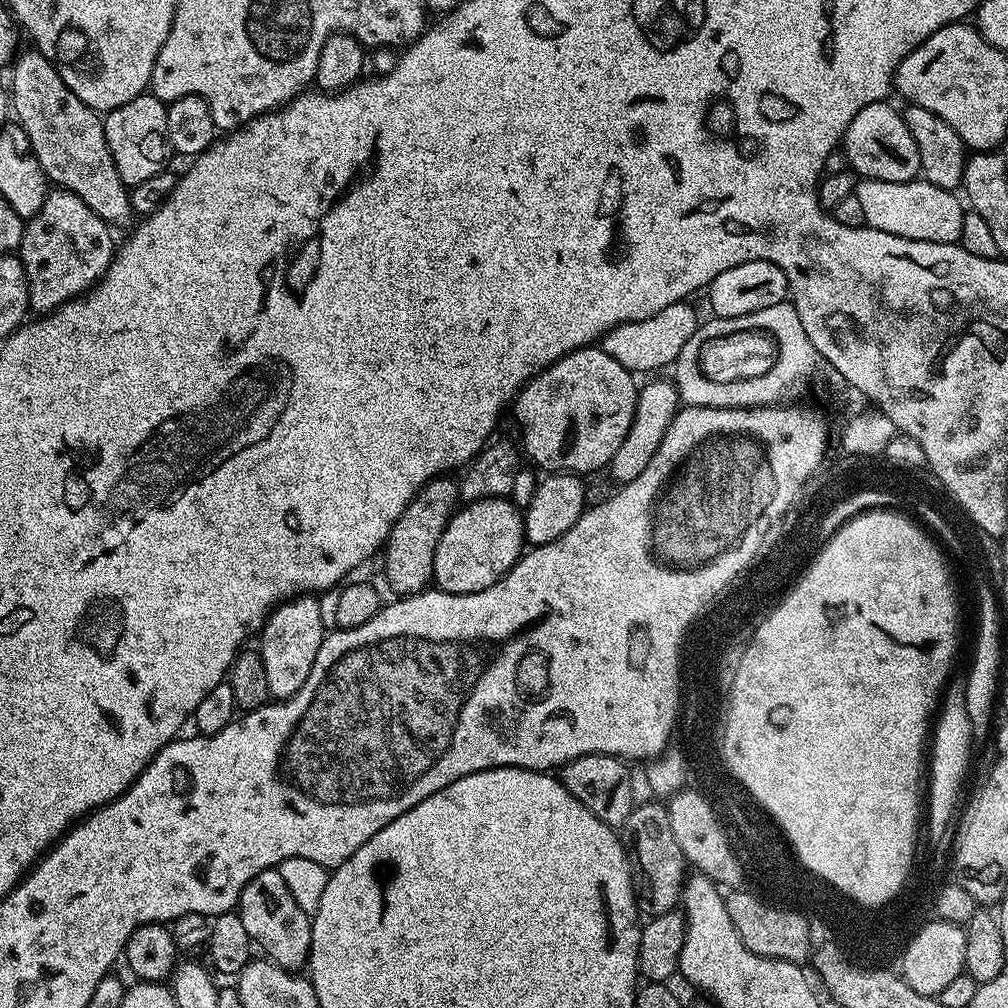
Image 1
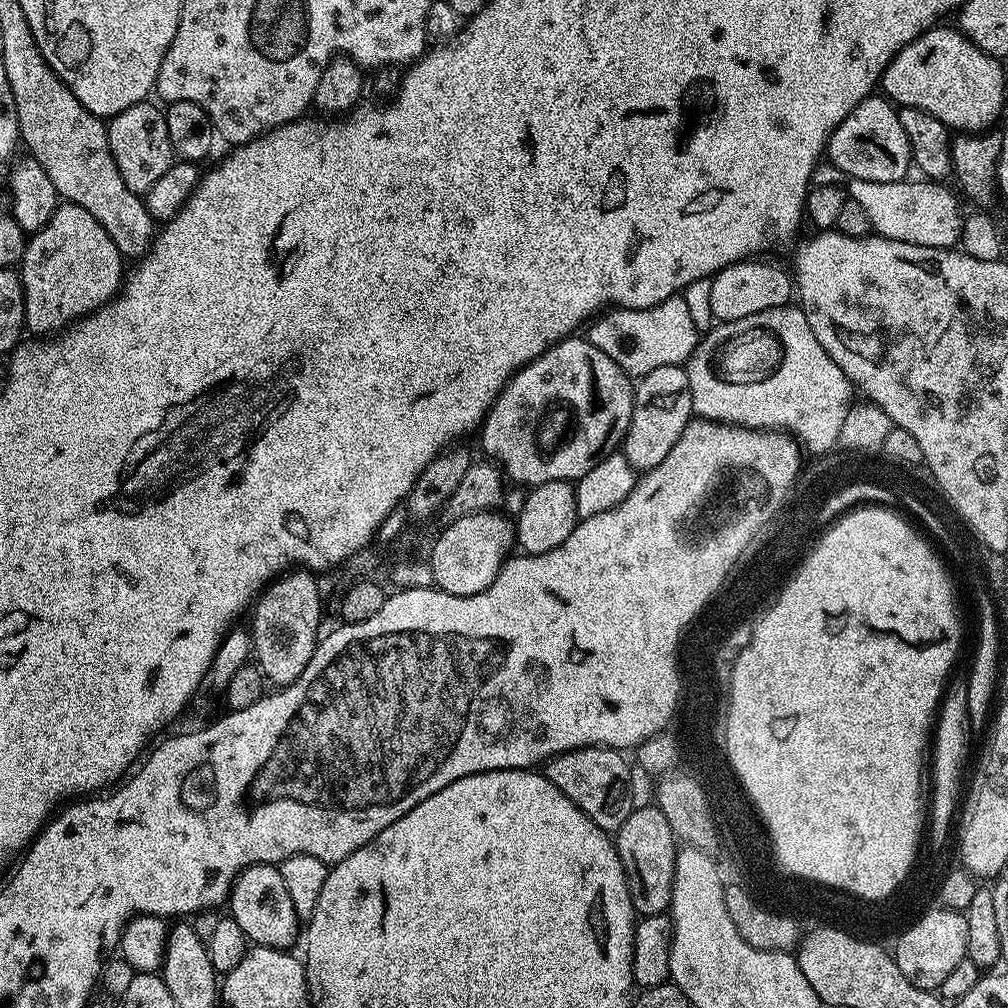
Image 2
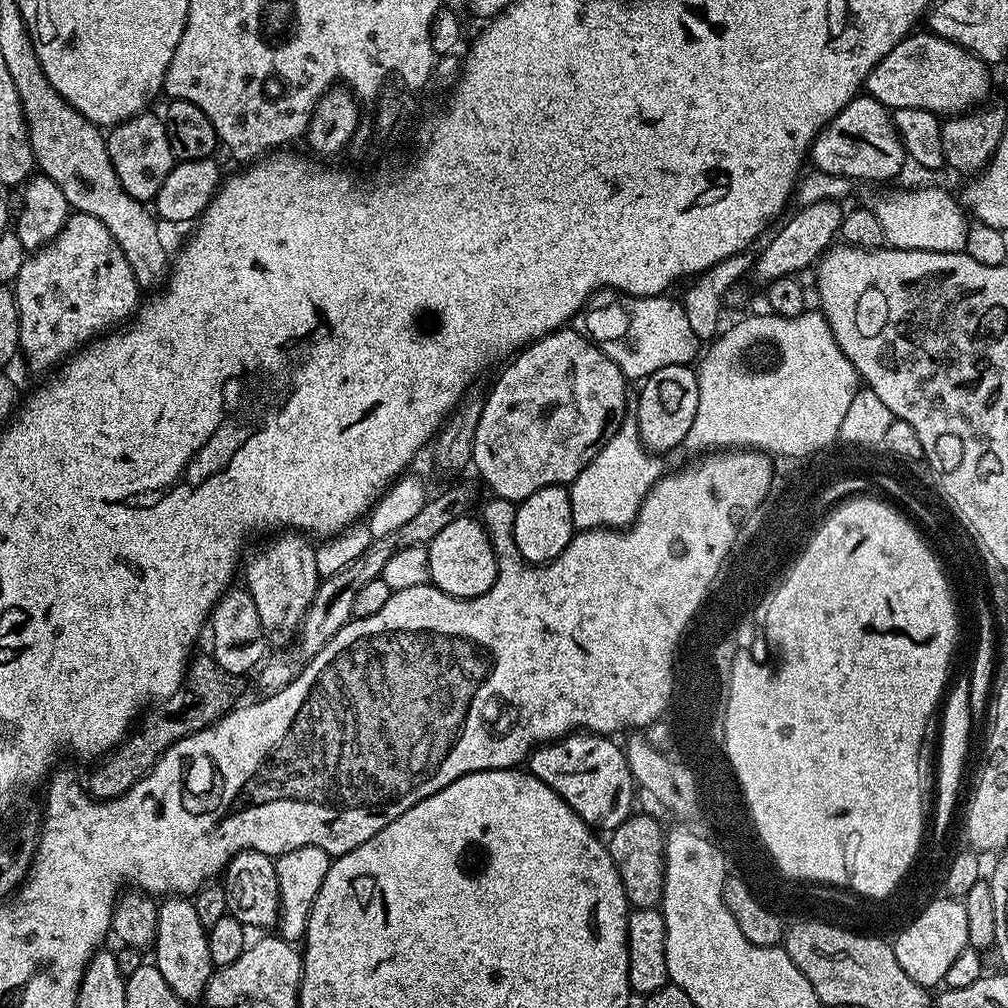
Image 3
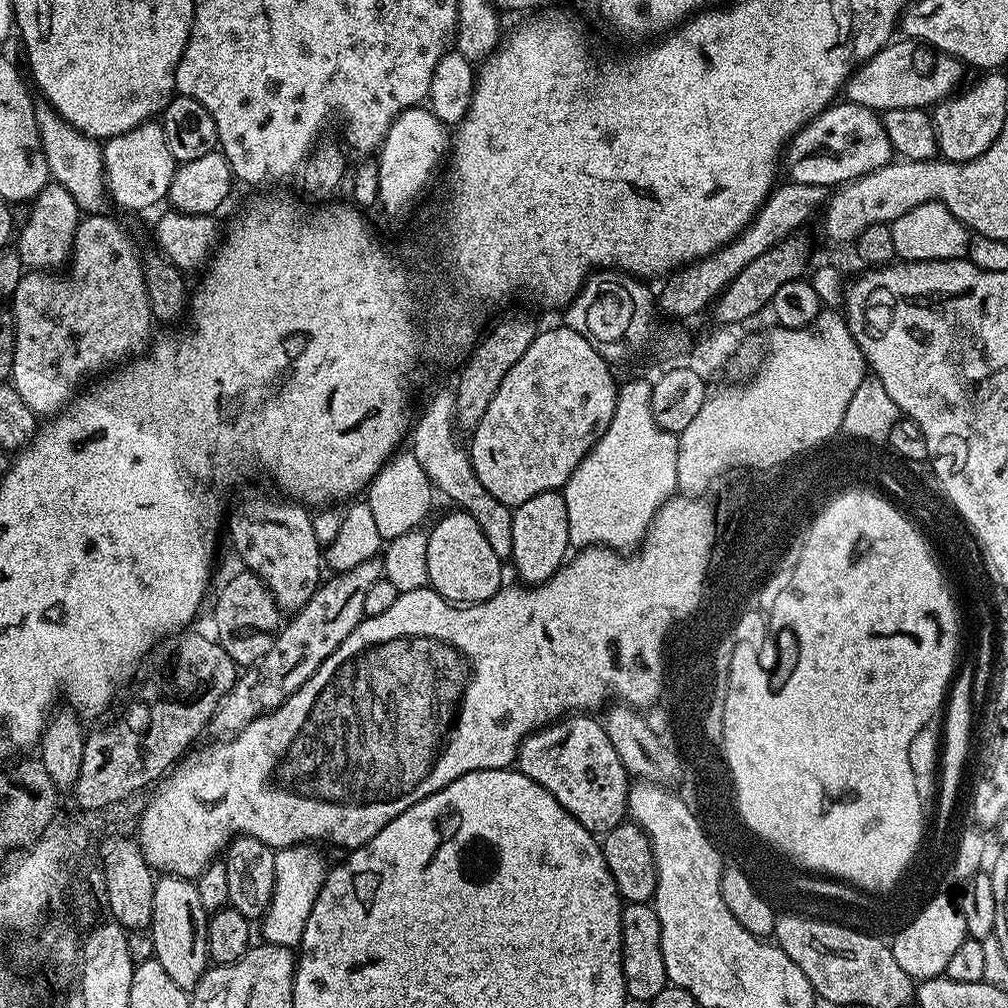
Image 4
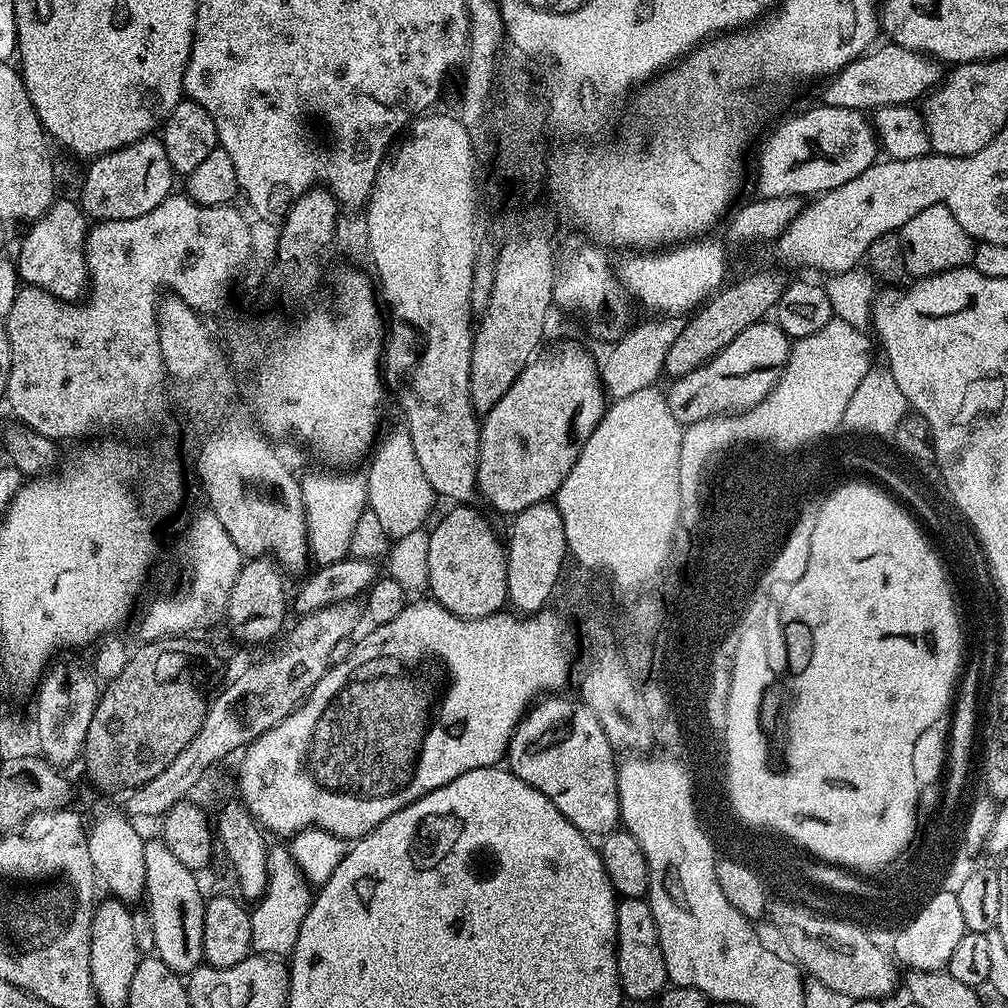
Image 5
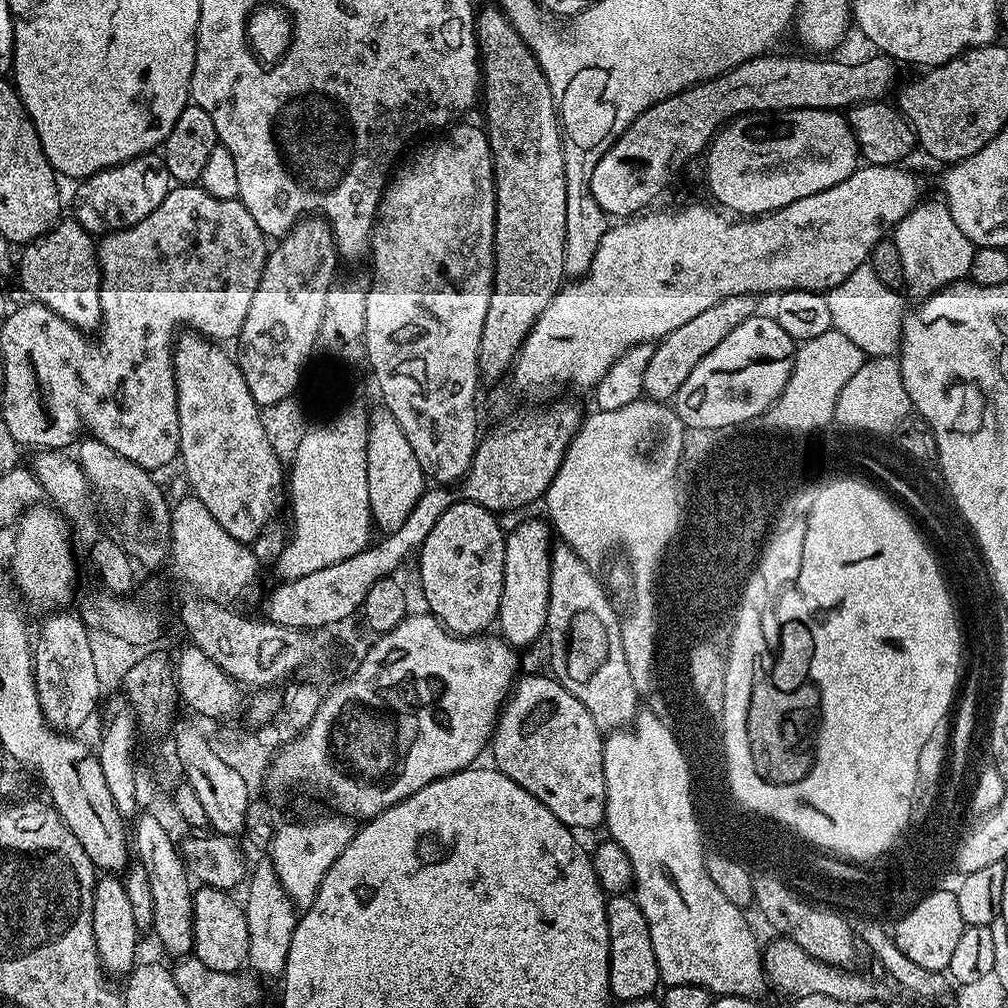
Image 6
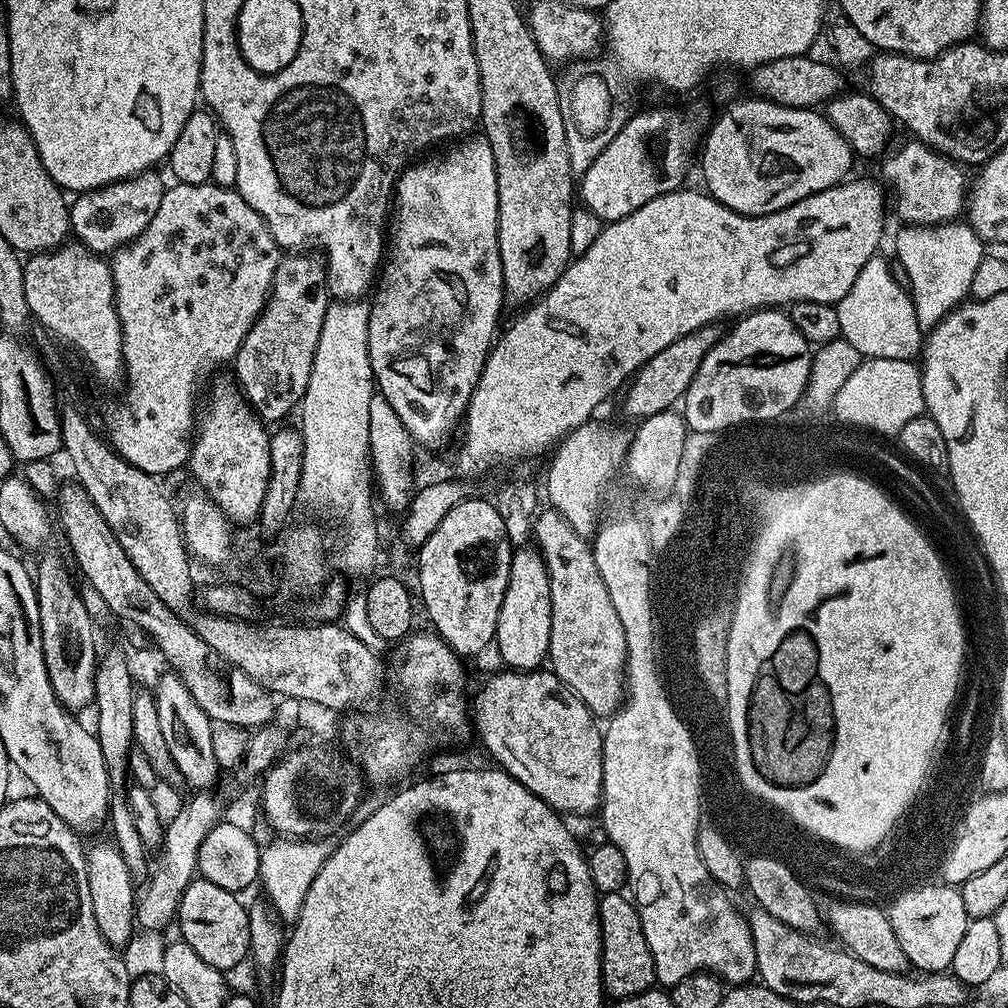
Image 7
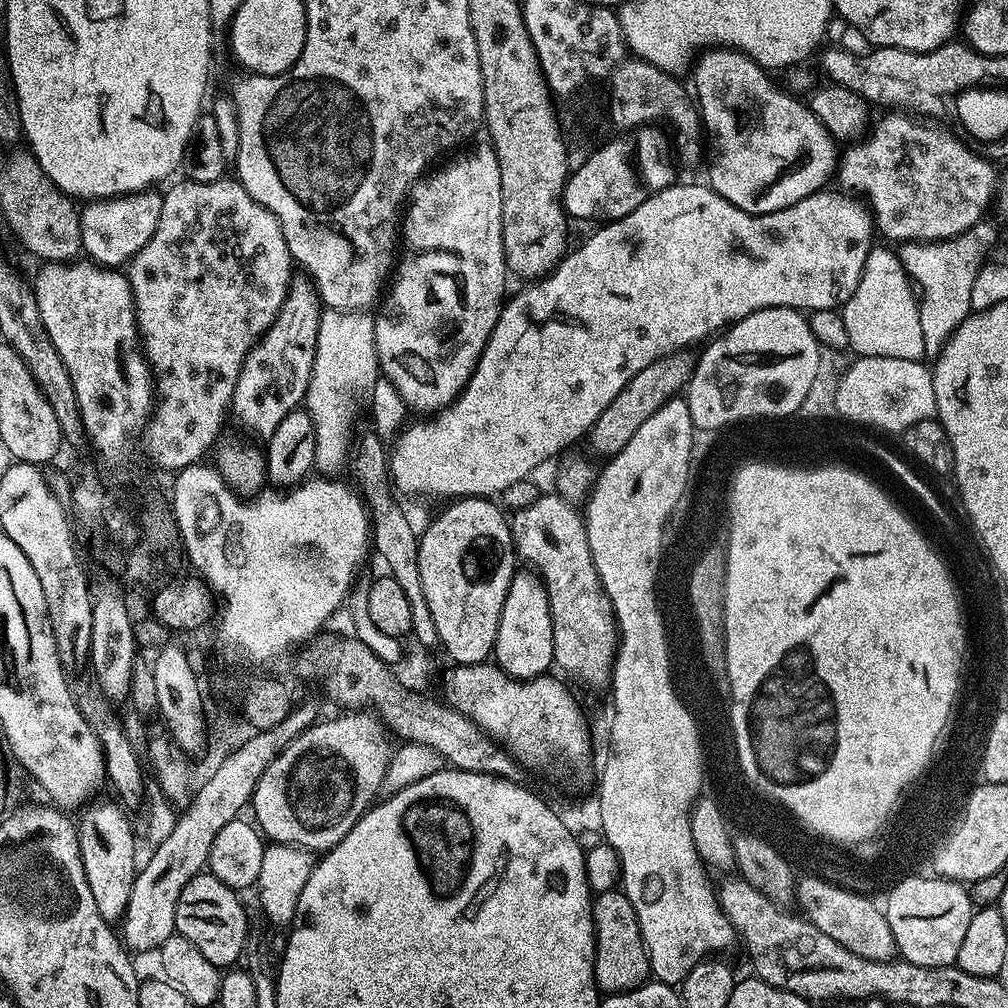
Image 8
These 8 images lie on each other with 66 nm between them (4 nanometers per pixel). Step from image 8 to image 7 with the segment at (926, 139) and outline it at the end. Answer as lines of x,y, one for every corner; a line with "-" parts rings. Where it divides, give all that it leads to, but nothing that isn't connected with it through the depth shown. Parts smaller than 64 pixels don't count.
915,138
909,139
909,144
904,144
896,153
885,155
880,168
879,179
896,195
896,212
901,216
905,225
914,224
947,224
955,221
956,216
965,211
966,189
969,187
969,177
964,177
965,169
951,156
943,156
934,148
929,148
923,141

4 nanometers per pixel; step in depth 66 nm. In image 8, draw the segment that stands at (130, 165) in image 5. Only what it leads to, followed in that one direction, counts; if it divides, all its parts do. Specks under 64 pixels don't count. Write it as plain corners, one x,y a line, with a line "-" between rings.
156,190
114,196
111,200
93,200
79,209
82,252
91,263
107,270
116,270
134,259
138,250
150,242
162,214
164,197

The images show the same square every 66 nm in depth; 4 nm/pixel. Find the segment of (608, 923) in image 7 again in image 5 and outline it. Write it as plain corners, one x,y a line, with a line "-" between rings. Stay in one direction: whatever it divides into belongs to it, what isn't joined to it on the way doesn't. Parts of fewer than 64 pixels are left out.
623,897
616,905
616,961
620,991
632,1000
655,1001
669,983
662,946
658,942
658,926
647,899

